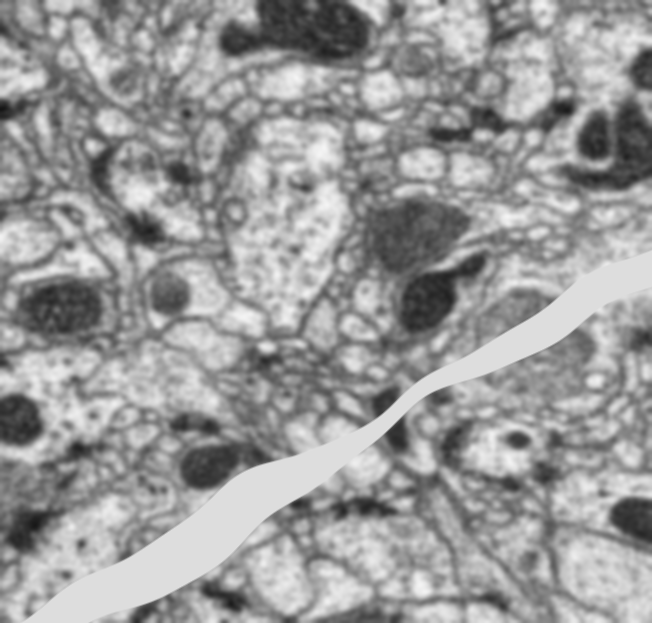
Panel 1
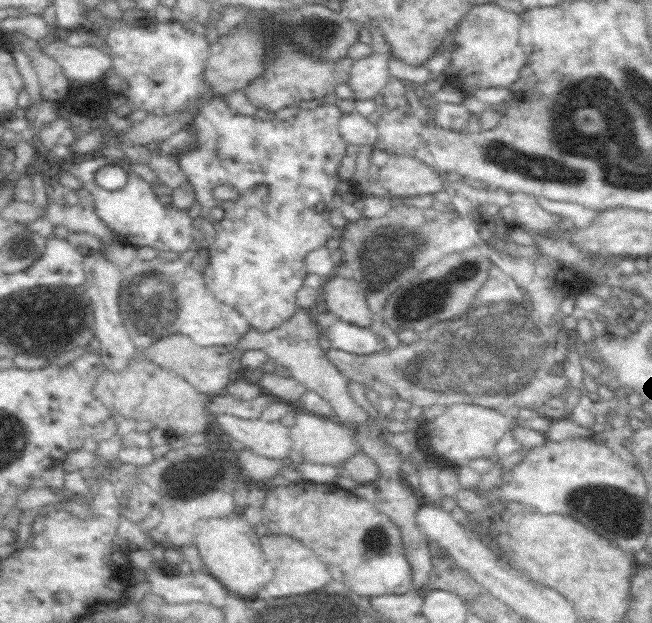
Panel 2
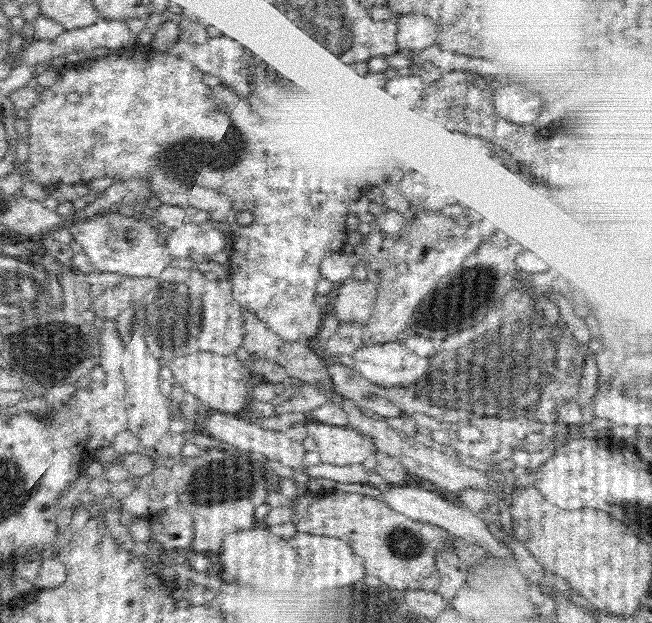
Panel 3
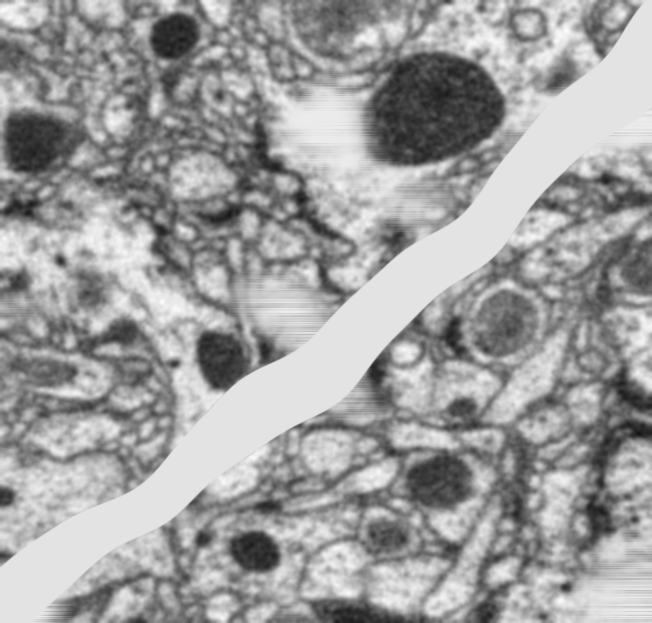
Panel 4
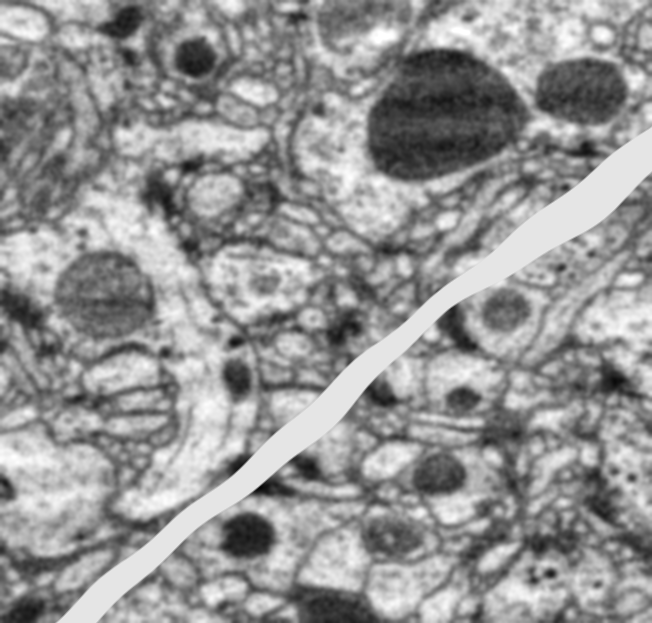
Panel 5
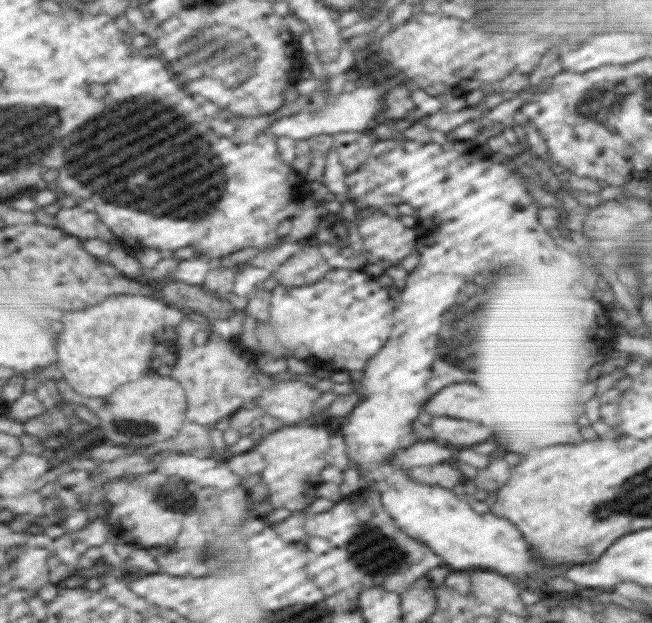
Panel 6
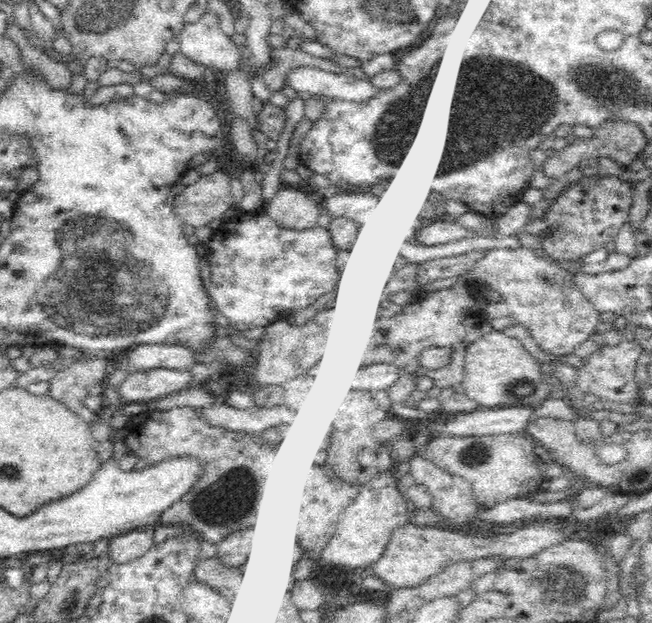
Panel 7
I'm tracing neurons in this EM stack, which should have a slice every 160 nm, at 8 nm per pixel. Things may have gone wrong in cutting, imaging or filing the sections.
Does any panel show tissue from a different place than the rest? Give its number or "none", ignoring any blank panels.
none

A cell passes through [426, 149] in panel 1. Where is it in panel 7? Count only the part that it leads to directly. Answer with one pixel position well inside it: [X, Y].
[200, 204]

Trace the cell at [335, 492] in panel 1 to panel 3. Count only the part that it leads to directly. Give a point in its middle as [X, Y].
[238, 432]

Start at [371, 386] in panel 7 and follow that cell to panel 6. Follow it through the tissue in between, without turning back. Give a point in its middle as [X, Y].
[293, 401]

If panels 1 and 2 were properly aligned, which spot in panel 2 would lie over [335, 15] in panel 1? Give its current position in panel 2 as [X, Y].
[323, 23]

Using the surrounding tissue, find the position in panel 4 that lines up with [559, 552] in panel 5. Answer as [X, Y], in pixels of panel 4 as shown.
[571, 569]

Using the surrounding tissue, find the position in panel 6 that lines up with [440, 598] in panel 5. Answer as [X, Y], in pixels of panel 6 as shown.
[179, 619]

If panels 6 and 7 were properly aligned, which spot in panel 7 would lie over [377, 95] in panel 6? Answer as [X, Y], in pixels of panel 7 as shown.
[207, 52]

